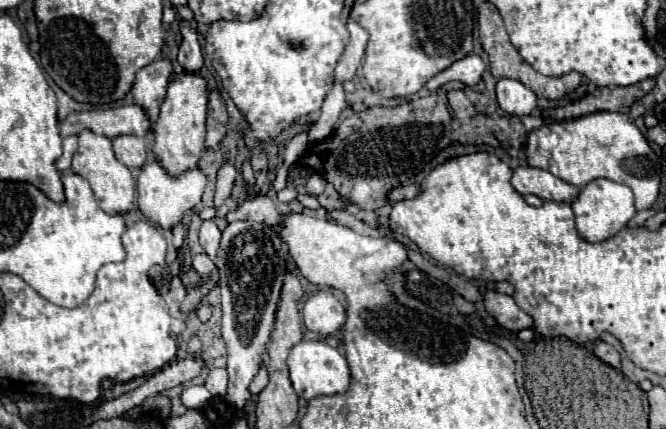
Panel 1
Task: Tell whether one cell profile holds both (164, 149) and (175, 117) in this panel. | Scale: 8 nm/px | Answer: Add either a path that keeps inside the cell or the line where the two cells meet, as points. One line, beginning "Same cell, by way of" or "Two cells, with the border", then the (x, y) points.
Same cell, by way of (163, 132)

